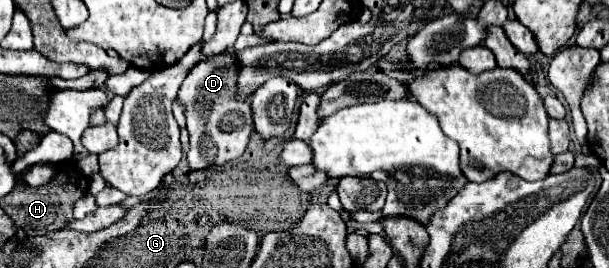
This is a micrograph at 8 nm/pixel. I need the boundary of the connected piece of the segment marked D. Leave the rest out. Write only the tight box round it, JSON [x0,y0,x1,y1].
[179,53,253,171]

